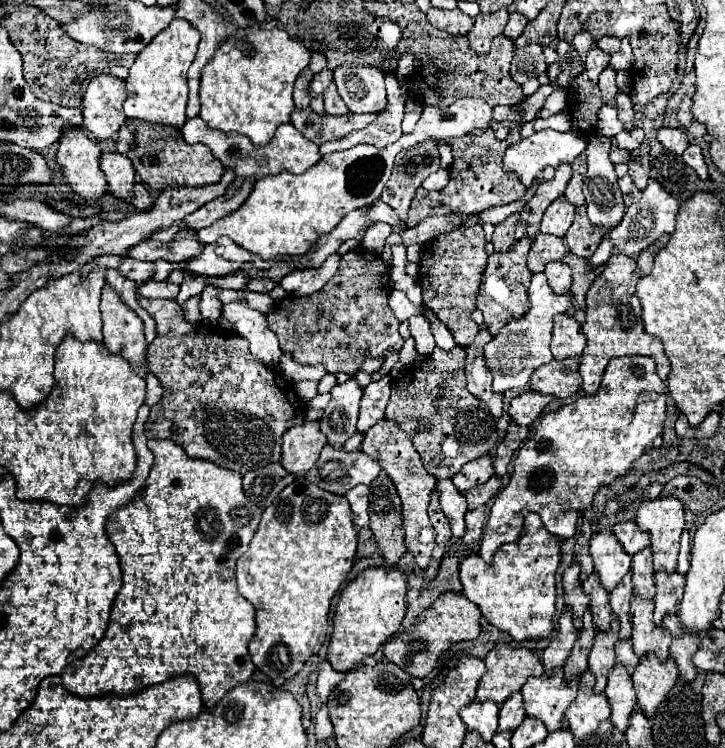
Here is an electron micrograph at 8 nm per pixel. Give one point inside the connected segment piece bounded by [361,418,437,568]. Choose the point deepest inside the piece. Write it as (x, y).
(387, 443)

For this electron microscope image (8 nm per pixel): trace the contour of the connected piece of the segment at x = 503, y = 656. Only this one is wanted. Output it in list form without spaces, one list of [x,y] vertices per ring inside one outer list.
[[[497,644],[487,656],[487,674],[477,688],[477,700],[493,700],[503,704],[513,692],[519,692],[529,676],[541,676],[543,664],[537,654],[525,646],[513,648],[509,644]]]

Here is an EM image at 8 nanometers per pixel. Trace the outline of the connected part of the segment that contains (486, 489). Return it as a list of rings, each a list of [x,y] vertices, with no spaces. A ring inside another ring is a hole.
[[[491,476],[485,484],[477,484],[475,488],[463,492],[463,496],[467,498],[469,508],[477,508],[477,506],[487,504],[491,498],[495,498],[495,494],[499,492],[499,486],[501,486],[501,478]]]

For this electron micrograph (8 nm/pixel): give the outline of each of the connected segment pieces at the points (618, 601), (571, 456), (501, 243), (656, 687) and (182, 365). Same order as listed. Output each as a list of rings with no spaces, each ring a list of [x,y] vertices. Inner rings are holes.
[[[631,572],[623,576],[623,580],[609,592],[609,602],[613,606],[613,614],[621,622],[621,640],[631,638],[631,622],[629,622],[629,600],[633,596],[633,584],[631,584]]]
[[[621,356],[607,364],[601,388],[593,396],[577,398],[543,416],[531,438],[523,442],[513,462],[509,484],[491,506],[479,556],[491,562],[499,546],[519,538],[523,508],[539,514],[553,536],[561,540],[571,538],[577,528],[577,516],[591,504],[599,486],[625,476],[631,464],[645,448],[651,448],[653,440],[661,434],[667,406],[665,388],[651,358]],[[495,528],[503,528],[503,534],[495,532]]]
[[[511,214],[507,220],[499,222],[495,226],[495,232],[493,232],[493,244],[495,244],[495,250],[499,252],[507,252],[511,248],[511,244],[515,242],[515,226],[517,226],[517,220],[519,220],[519,214]]]
[[[647,654],[639,660],[637,668],[633,670],[633,682],[637,692],[637,706],[643,708],[647,716],[655,714],[657,706],[675,684],[677,674],[679,670],[675,668],[675,662],[671,658],[661,662],[655,654]]]
[[[139,296],[139,304],[157,322],[157,338],[147,346],[147,364],[163,386],[163,396],[151,408],[151,416],[145,424],[145,436],[169,438],[183,446],[191,458],[205,458],[217,466],[241,474],[247,474],[251,468],[263,468],[267,464],[279,462],[283,432],[303,422],[305,414],[305,404],[299,400],[299,396],[295,396],[293,384],[287,384],[277,368],[255,360],[245,338],[238,335],[224,337],[212,327],[206,327],[206,331],[198,330],[198,324],[185,320],[182,307],[175,300],[147,300]]]

